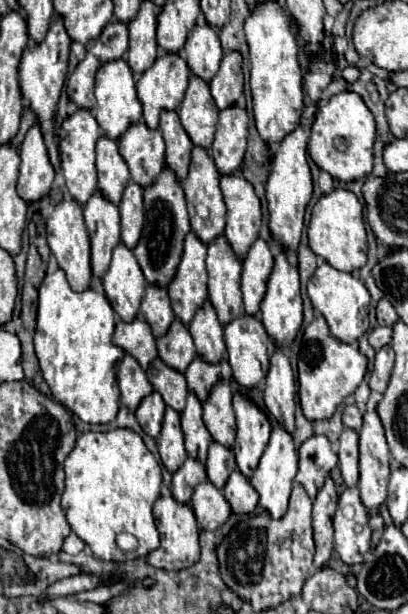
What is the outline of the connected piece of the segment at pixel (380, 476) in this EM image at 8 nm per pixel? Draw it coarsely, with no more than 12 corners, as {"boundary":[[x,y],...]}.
{"boundary":[[367,410],[359,432],[359,490],[369,516],[387,500],[391,454]]}

